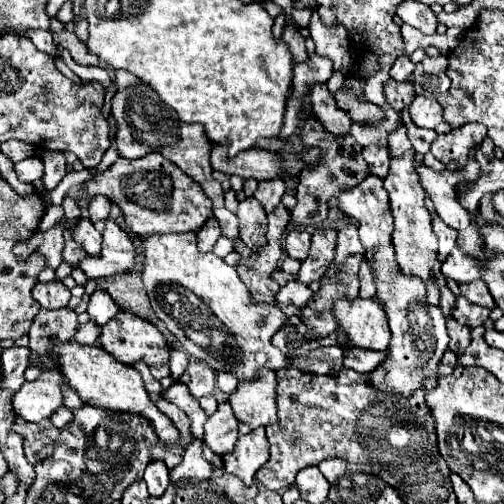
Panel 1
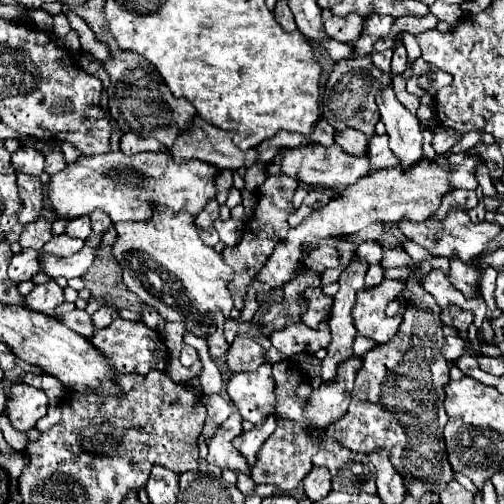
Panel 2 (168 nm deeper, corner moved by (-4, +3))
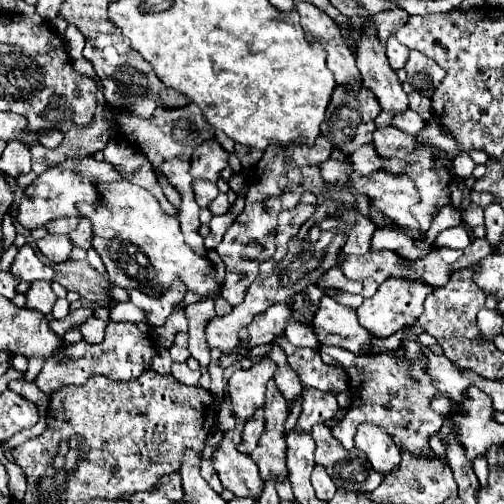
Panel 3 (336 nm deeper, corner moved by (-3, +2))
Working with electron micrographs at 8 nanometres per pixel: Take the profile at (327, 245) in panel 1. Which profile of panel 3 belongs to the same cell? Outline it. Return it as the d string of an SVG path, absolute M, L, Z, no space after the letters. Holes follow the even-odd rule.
M290 301L270 305L264 313L254 317L252 325L246 325L240 331L240 345L244 349L252 349L256 345L272 343L276 335L284 333L284 327L288 325L290 315L292 315Z

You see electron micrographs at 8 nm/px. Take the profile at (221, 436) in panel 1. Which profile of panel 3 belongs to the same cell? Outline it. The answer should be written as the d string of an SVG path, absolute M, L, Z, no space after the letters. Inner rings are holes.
M228 431L214 451L214 469L224 485L224 489L232 491L236 497L252 497L258 499L262 493L262 479L258 475L256 463L238 451L240 433Z

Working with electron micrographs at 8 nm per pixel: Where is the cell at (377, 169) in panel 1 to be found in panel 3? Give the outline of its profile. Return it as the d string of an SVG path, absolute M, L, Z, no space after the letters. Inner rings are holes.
M382 127L374 133L374 147L382 157L408 157L414 151L416 137L404 131L398 131L396 127Z

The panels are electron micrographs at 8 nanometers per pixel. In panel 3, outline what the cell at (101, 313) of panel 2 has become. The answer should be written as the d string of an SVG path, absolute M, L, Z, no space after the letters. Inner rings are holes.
M118 303L112 311L110 311L110 319L112 321L132 321L132 323L146 323L144 311L134 307L132 303Z

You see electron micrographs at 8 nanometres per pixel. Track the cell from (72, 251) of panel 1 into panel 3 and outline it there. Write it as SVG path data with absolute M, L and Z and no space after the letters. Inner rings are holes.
M48 233L46 237L38 239L34 243L34 247L50 261L54 263L64 263L68 257L70 257L70 251L72 251L72 243L68 239L68 235L52 235Z

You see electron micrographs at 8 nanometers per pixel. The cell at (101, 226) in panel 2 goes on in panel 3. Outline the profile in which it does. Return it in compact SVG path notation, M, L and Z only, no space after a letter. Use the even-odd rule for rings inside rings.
M80 219L78 227L74 229L74 233L68 233L70 241L74 247L80 249L90 249L92 247L92 229L90 229L90 221L88 219Z

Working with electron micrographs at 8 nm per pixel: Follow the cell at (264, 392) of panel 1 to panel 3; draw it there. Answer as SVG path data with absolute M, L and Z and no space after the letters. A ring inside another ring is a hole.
M264 357L260 363L254 363L250 369L238 369L228 379L228 393L232 401L234 415L242 421L250 419L256 409L266 401L266 383L272 379L276 365L270 357Z

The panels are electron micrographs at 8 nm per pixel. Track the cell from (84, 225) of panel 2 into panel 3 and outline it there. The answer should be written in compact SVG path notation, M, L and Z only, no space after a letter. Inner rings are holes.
M60 217L60 219L56 219L56 221L50 221L50 223L46 225L46 231L48 231L48 233L68 235L68 233L72 233L72 231L76 229L76 225L78 225L78 219L76 219L76 217Z

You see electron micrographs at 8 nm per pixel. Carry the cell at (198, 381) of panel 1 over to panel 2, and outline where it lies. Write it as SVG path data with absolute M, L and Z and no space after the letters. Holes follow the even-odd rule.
M185 344L185 346L183 346L183 350L181 350L181 364L189 368L189 366L193 366L197 360L199 360L199 354L197 354L197 350Z

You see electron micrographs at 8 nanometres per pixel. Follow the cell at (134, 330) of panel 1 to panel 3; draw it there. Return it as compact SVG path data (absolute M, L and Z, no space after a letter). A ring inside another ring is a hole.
M108 321L106 339L102 343L90 345L86 341L80 341L80 343L68 347L68 357L72 357L72 361L66 361L66 363L64 361L62 363L60 361L46 361L42 371L34 379L34 383L40 391L50 395L64 385L84 385L86 379L92 375L106 375L106 377L128 381L128 379L136 379L140 373L144 373L148 369L148 363L150 363L154 353L156 353L154 339L150 335L142 333L134 323Z

